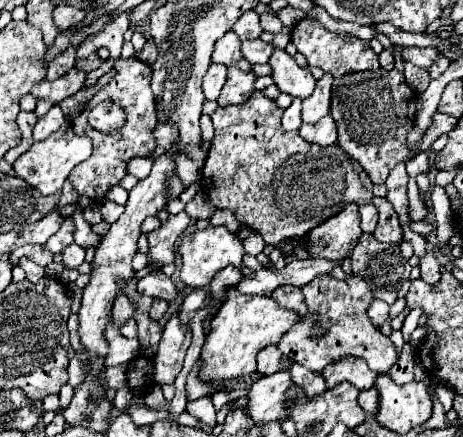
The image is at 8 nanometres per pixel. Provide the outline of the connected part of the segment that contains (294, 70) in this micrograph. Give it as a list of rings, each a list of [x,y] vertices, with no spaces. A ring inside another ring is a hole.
[[[274,48],[274,54],[268,64],[272,66],[272,78],[280,92],[288,92],[290,96],[298,98],[306,98],[312,94],[316,84],[314,76],[308,70],[300,68],[286,50]]]

